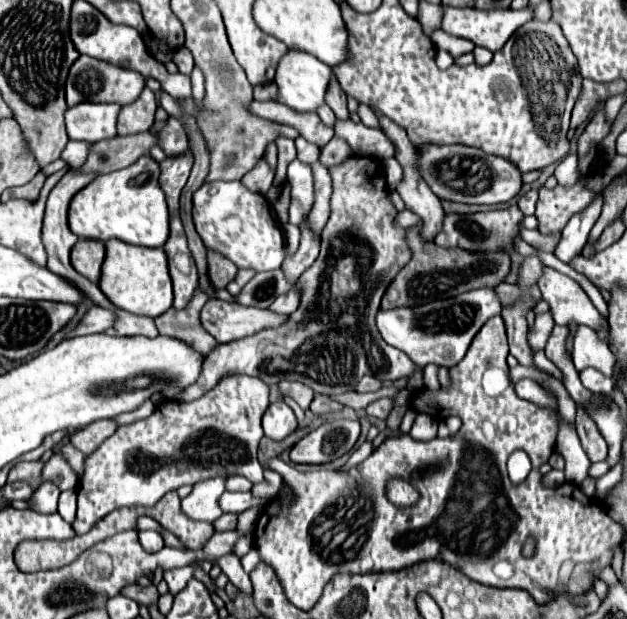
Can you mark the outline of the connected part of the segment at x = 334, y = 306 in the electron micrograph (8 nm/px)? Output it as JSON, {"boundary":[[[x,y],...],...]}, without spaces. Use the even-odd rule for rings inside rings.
{"boundary":[[[354,155],[350,161],[328,171],[334,187],[330,201],[332,215],[322,229],[322,249],[316,263],[298,281],[302,305],[282,327],[264,329],[256,335],[214,347],[206,357],[198,383],[180,391],[174,397],[176,401],[186,403],[202,397],[226,375],[246,373],[270,385],[284,379],[300,381],[314,389],[314,393],[340,395],[354,391],[364,375],[374,375],[374,361],[380,381],[396,381],[418,369],[406,353],[386,345],[374,325],[384,291],[410,261],[406,229],[394,225],[398,211],[388,193],[384,165],[376,157]],[[356,325],[364,325],[366,331],[352,331]]]}

